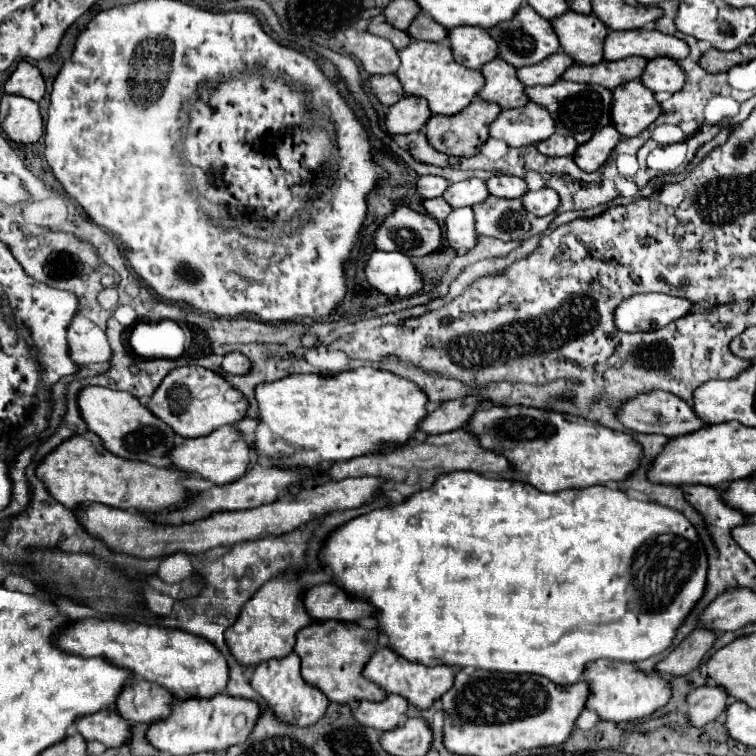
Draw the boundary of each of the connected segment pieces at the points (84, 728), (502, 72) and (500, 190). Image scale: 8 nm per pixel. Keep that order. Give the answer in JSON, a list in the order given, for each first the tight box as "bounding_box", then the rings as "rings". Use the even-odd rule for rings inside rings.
[{"bounding_box":[74,708,130,748],"rings":[[[108,708],[108,712],[98,710],[90,716],[80,716],[74,724],[84,740],[98,740],[106,748],[116,748],[130,738],[130,724],[120,718],[114,708]]]},{"bounding_box":[480,58,530,108],"rings":[[[496,58],[484,64],[482,74],[486,78],[484,88],[480,90],[482,100],[490,100],[500,104],[502,108],[518,108],[530,102],[524,92],[524,84],[516,76],[516,68],[502,58]]]},{"bounding_box":[486,174,528,198],"rings":[[[496,174],[486,184],[488,184],[490,194],[498,198],[522,198],[528,192],[524,178],[518,178],[518,176]]]}]

